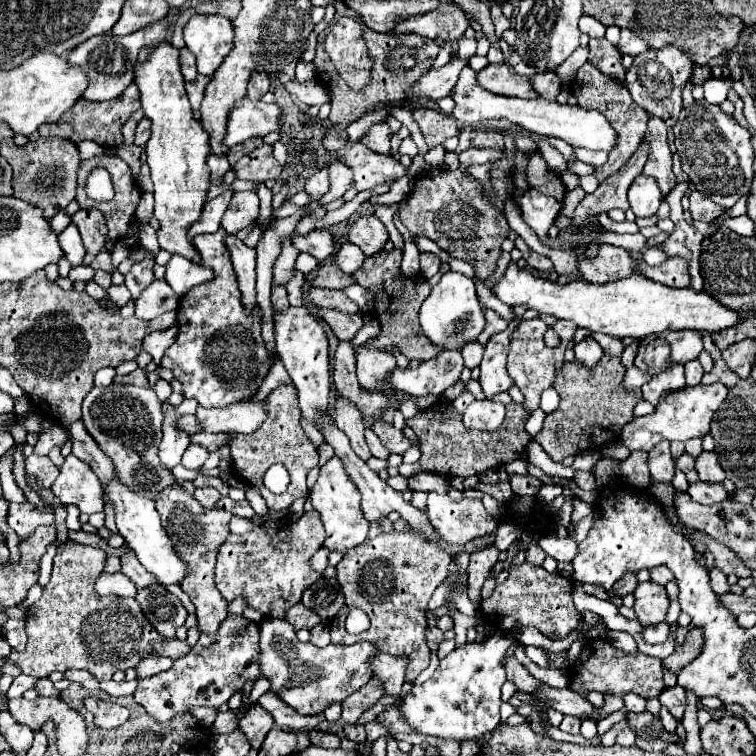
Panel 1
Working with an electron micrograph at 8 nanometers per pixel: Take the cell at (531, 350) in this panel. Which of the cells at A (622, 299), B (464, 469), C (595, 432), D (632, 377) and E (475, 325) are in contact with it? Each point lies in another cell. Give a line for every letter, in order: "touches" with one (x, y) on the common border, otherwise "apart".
A: touches (570, 320)
B: touches (524, 410)
C: touches (557, 374)
D: apart
E: apart

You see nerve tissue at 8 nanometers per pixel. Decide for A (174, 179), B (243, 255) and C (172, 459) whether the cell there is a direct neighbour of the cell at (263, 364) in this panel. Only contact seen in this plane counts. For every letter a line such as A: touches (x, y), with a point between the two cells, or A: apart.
A: touches (196, 250)
B: touches (235, 276)
C: touches (193, 398)

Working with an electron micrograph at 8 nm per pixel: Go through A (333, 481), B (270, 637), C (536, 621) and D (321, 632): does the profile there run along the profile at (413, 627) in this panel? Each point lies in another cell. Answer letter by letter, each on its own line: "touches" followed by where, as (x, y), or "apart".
A: touches (355, 546)
B: touches (355, 642)
C: apart
D: touches (329, 632)

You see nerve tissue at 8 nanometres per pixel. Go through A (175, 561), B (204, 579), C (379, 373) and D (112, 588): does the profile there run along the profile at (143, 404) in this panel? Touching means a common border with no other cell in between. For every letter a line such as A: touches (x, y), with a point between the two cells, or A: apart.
A: touches (133, 490)
B: touches (164, 488)
C: apart
D: apart

